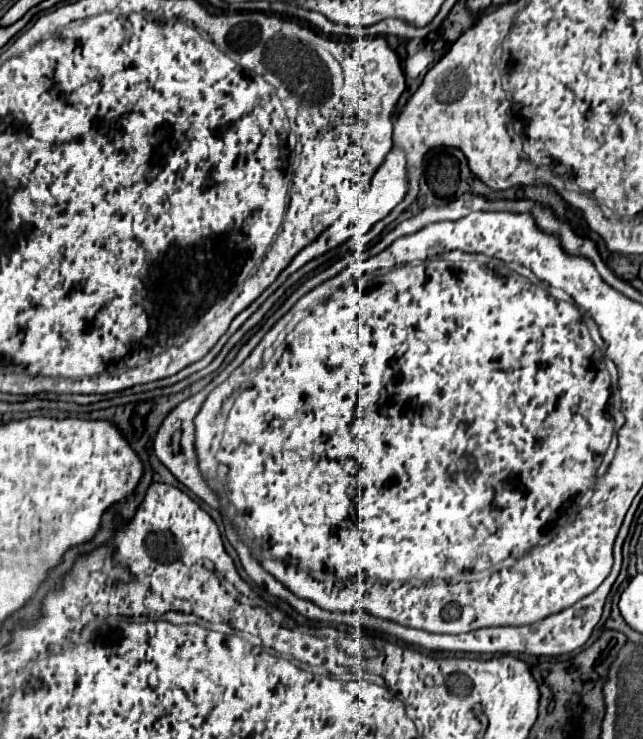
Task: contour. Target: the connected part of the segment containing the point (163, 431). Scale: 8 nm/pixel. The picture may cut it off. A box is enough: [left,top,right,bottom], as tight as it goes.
[153,325,273,509]

